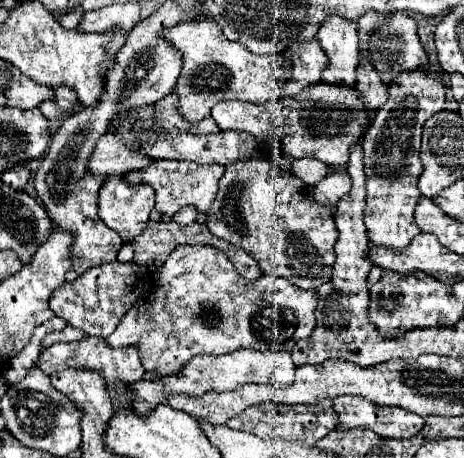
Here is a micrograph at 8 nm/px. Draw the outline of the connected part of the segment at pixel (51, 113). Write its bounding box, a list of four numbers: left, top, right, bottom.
[40,100,64,122]

